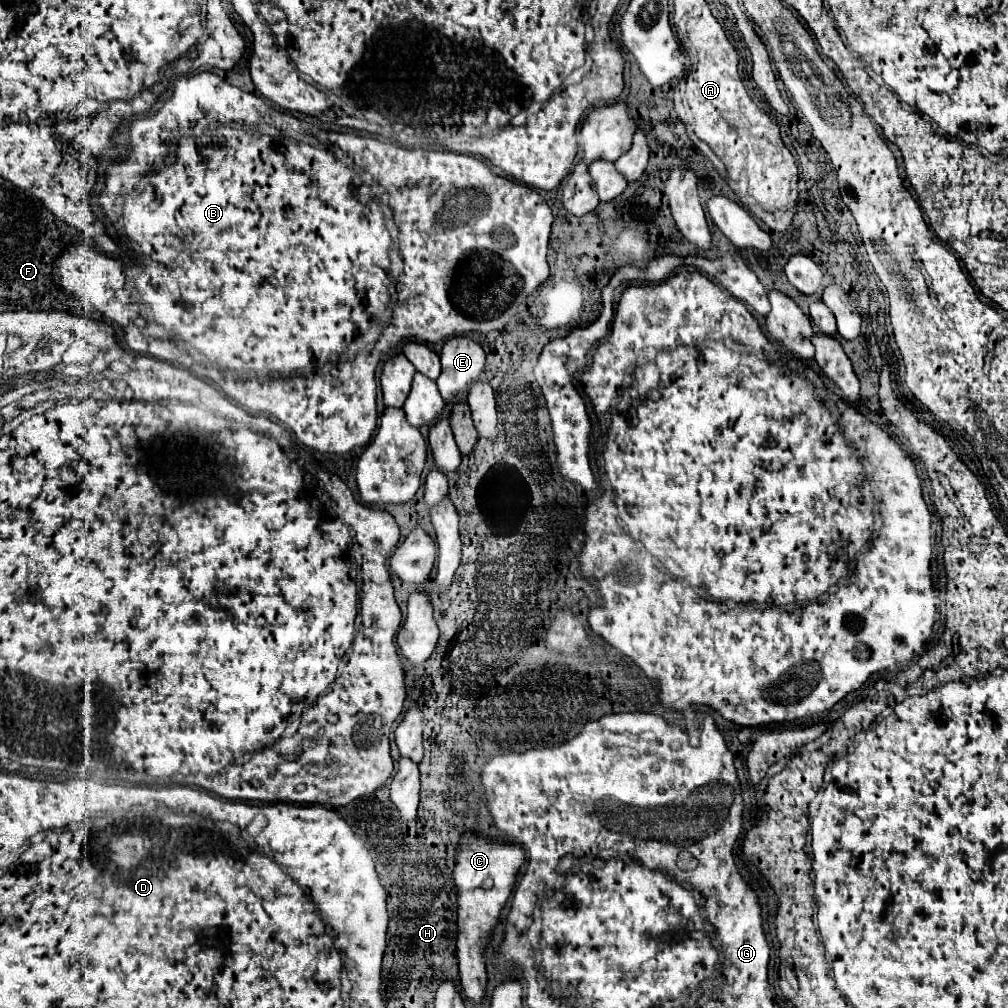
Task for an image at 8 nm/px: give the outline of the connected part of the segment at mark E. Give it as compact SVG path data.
M459 336L445 342L441 352L441 376L437 378L439 392L445 402L455 404L459 392L481 380L485 368L485 352L471 338Z

